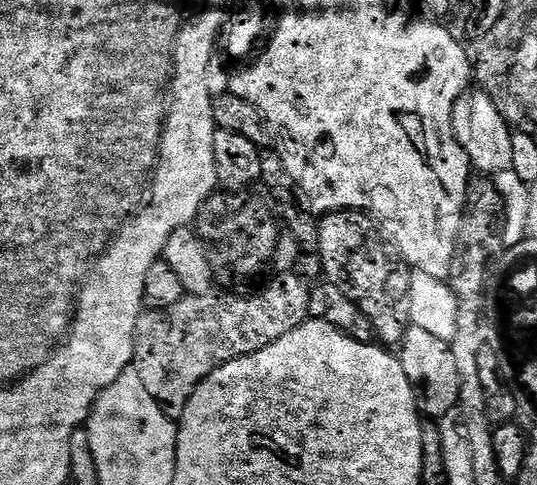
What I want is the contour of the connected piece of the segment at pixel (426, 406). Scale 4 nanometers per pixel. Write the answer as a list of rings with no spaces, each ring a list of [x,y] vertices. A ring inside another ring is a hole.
[[[410,326],[404,335],[404,341],[398,345],[398,359],[410,386],[416,395],[416,406],[428,418],[439,418],[454,410],[460,403],[460,379],[458,365],[454,362],[454,350],[451,343],[427,330]]]

